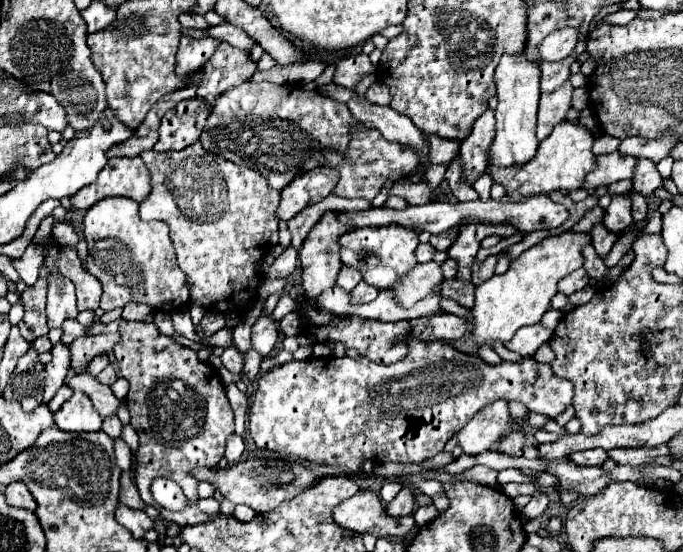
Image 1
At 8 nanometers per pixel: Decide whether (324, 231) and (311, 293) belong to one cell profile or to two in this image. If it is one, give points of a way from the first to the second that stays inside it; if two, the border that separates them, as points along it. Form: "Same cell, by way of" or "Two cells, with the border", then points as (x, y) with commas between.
Same cell, by way of (322, 247), (313, 252), (312, 292)

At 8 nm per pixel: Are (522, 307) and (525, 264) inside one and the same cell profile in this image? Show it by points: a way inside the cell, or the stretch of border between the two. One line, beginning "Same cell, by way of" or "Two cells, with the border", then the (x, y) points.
Same cell, by way of (522, 286)

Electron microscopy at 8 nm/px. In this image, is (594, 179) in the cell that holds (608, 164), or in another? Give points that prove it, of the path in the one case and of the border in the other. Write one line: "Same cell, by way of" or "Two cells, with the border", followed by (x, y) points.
Same cell, by way of (603, 171)

